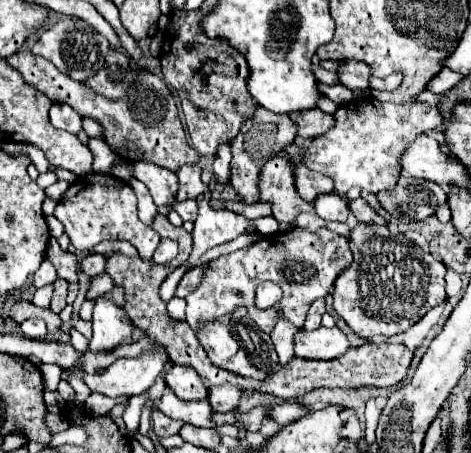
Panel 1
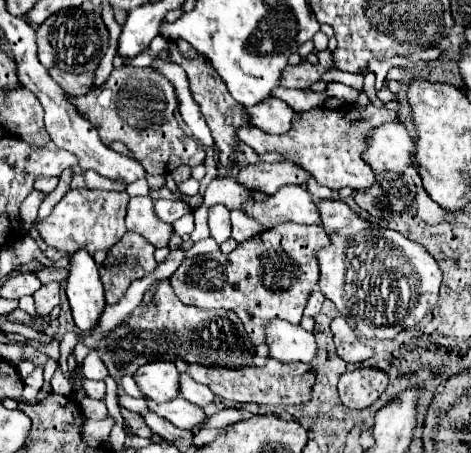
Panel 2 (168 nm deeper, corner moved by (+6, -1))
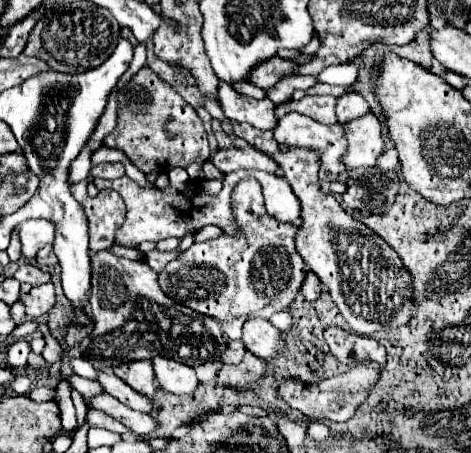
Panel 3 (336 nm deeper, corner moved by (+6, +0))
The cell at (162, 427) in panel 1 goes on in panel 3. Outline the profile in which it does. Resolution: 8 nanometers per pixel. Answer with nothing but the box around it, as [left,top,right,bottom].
[86,409,130,437]

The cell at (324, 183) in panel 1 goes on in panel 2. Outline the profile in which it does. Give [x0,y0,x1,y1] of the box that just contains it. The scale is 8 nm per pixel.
[236,162,308,194]

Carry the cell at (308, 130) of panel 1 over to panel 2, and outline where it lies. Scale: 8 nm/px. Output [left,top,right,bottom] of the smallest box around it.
[244,98,296,134]

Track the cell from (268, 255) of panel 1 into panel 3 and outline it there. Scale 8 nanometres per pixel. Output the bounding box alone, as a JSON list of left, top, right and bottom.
[160,179,306,339]

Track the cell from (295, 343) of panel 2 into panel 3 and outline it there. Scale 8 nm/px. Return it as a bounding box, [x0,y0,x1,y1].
[242,319,284,359]

